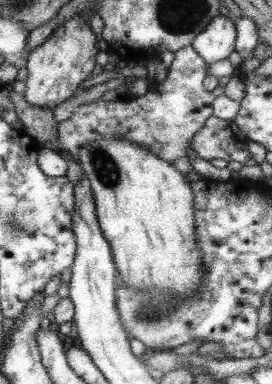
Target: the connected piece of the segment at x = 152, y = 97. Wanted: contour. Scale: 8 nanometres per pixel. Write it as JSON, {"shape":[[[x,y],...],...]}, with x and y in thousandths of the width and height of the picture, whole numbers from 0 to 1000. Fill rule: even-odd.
{"shape":[[[695,117],[636,141],[643,151],[614,177],[607,208],[555,216],[544,242],[485,266],[390,263],[371,253],[294,273],[254,310],[213,320],[217,370],[188,388],[217,401],[246,393],[287,422],[283,401],[305,372],[386,357],[460,357],[482,372],[540,383],[632,432],[647,414],[706,409],[702,362],[783,299],[783,250],[746,227],[765,193],[724,133]]]}

